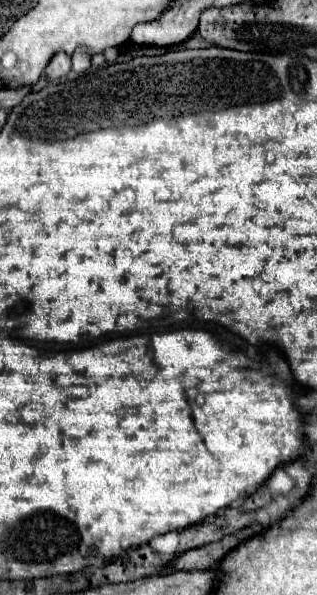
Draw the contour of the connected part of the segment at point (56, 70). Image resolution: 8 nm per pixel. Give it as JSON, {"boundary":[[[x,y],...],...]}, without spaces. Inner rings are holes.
{"boundary":[[[57,51],[57,53],[51,57],[49,65],[45,67],[45,75],[47,75],[49,79],[65,77],[69,71],[71,71],[71,57],[69,57],[67,53],[63,53],[63,51]]]}

